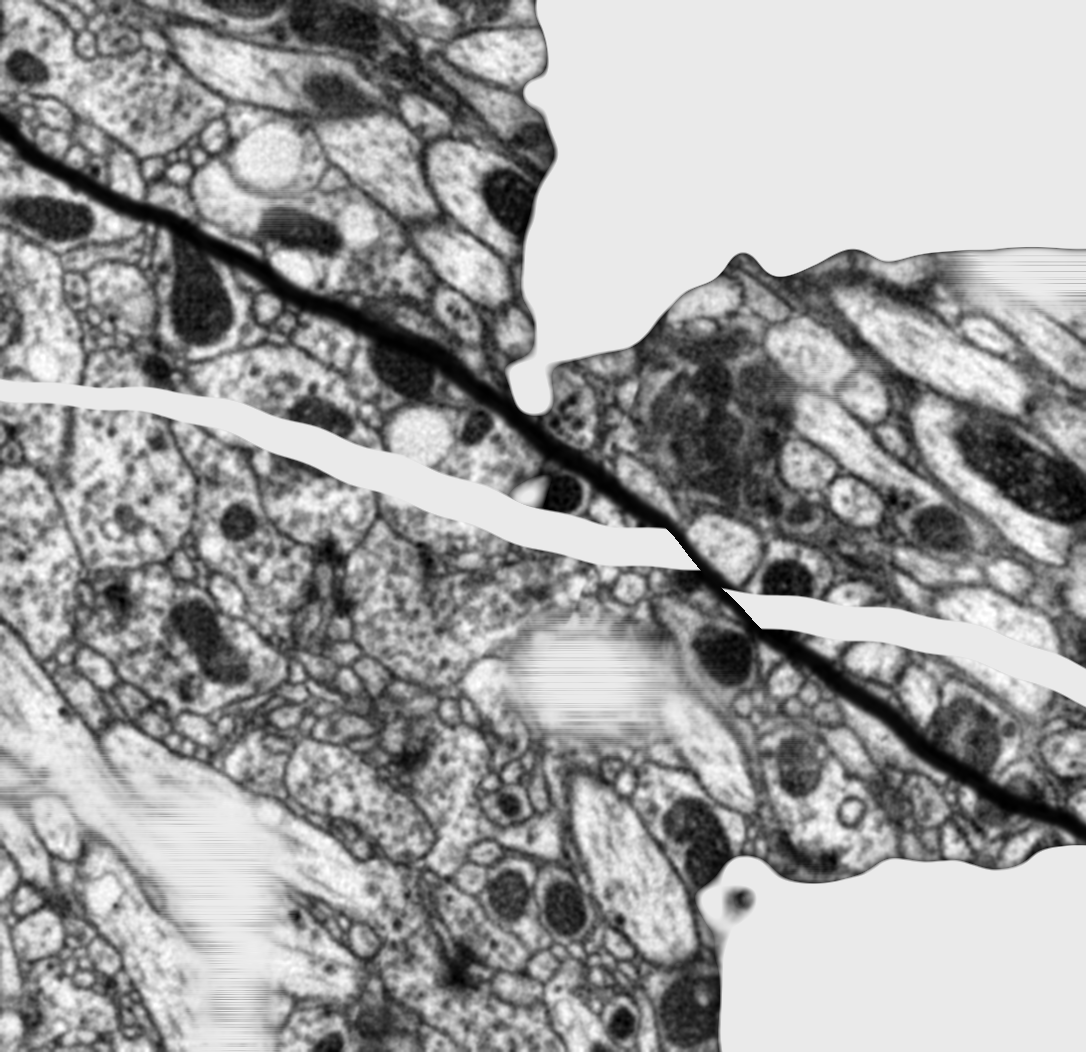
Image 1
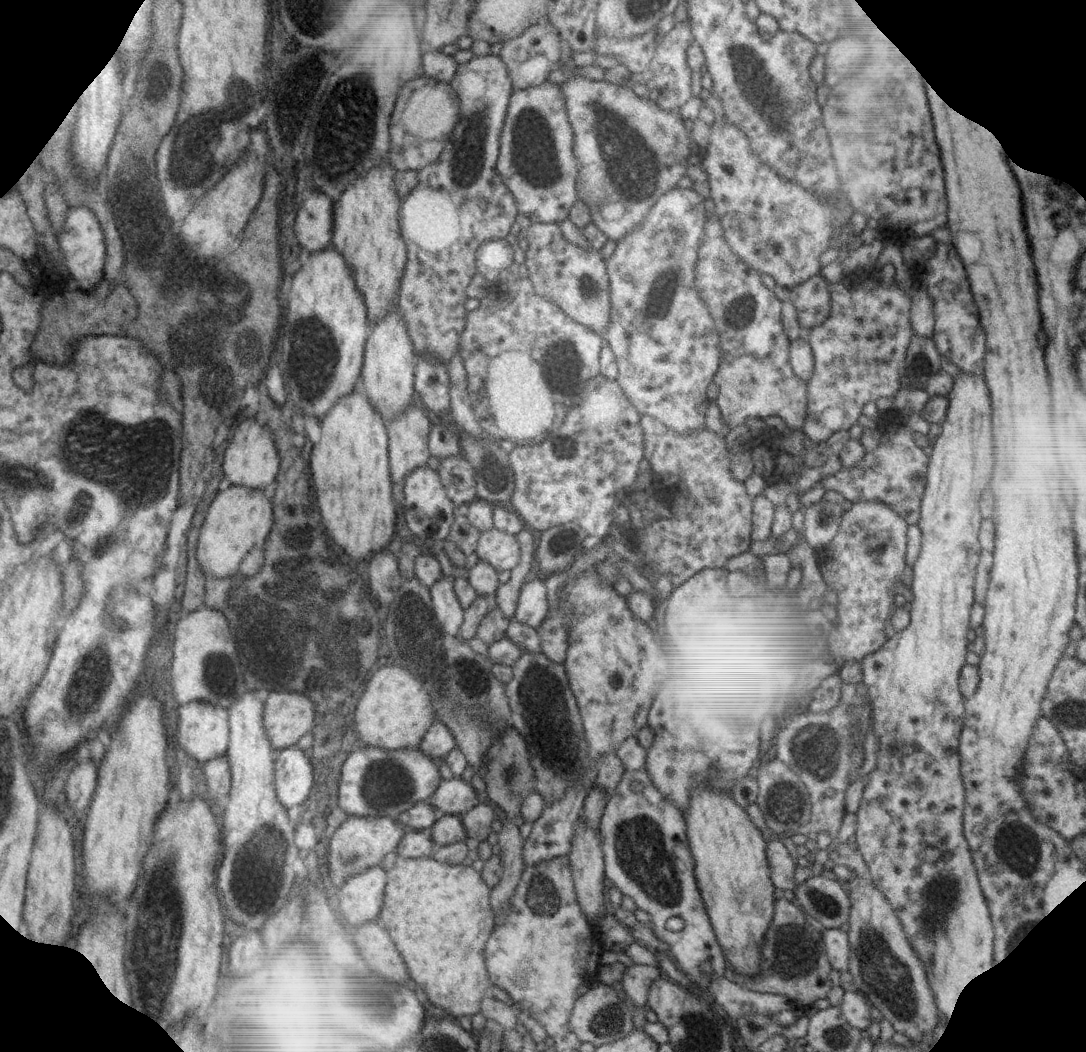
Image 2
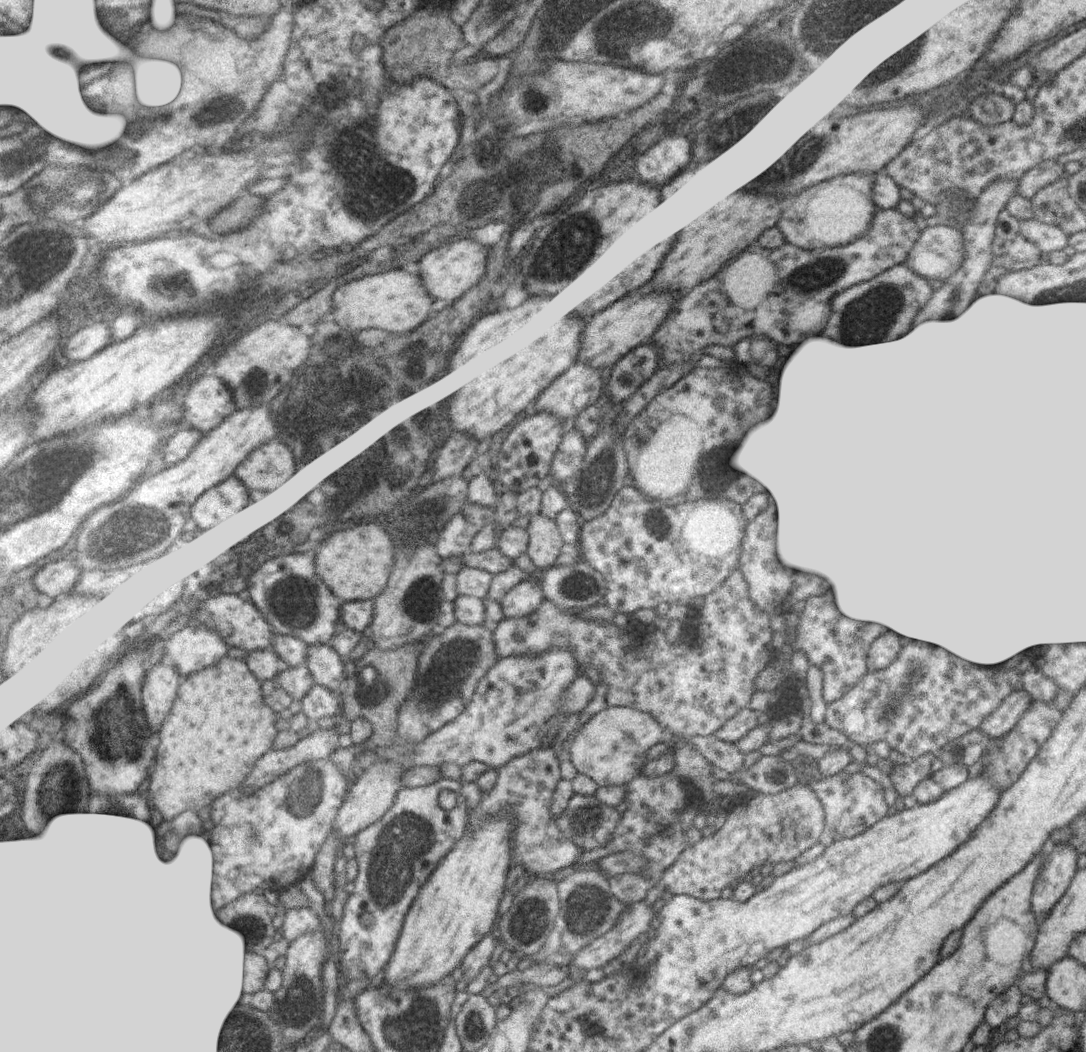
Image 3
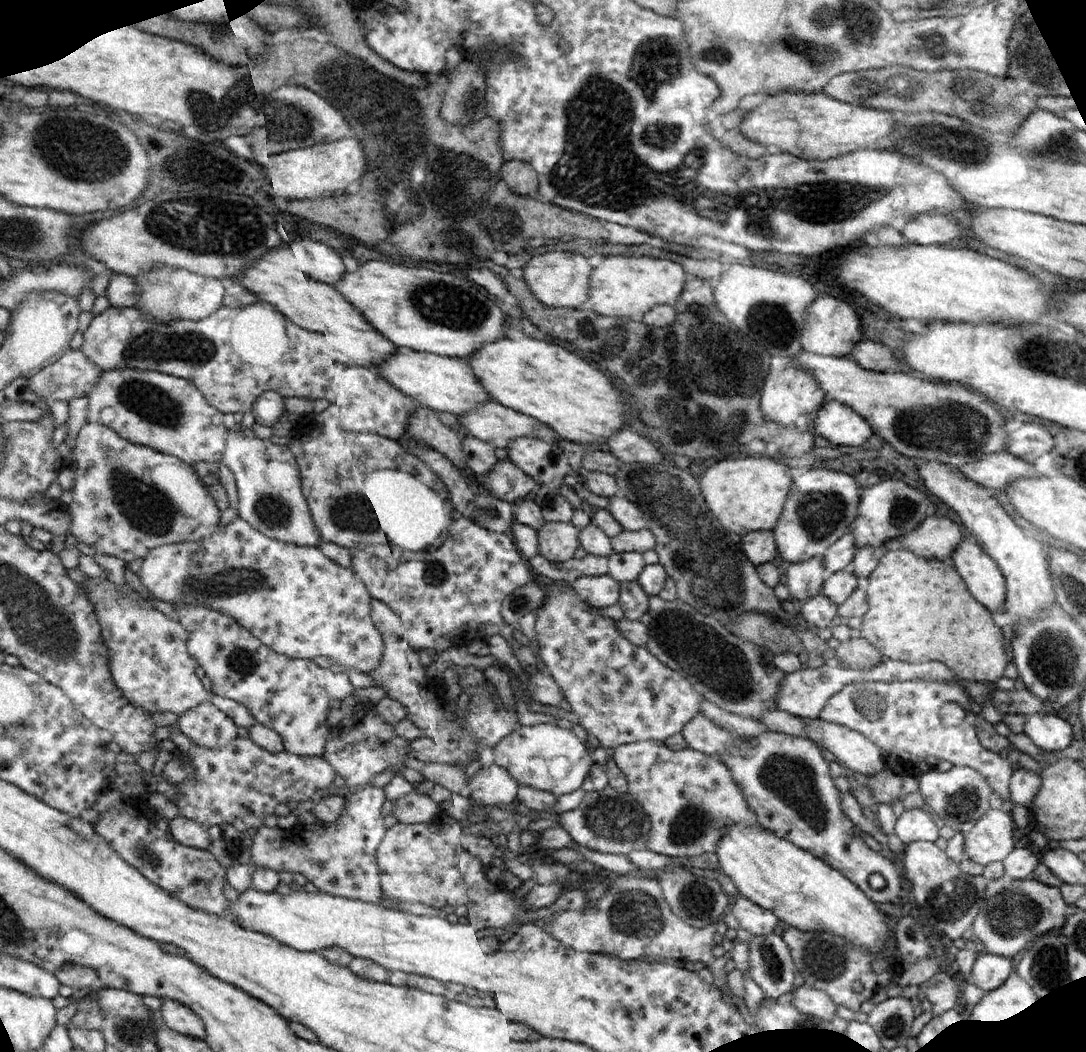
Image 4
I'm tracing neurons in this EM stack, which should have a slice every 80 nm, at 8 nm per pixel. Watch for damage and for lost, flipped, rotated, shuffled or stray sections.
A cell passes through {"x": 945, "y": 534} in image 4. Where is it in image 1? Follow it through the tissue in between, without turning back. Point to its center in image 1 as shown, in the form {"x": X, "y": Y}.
{"x": 877, "y": 657}

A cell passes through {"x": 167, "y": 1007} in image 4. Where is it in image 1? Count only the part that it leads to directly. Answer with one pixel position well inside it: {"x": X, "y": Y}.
{"x": 50, "y": 817}

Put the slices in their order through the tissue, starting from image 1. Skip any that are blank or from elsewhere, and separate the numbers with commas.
1, 3, 2, 4

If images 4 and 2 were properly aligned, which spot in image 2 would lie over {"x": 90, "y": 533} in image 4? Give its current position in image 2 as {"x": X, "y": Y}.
{"x": 675, "y": 126}

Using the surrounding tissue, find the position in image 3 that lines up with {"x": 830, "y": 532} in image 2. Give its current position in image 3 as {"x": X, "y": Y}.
{"x": 767, "y": 789}

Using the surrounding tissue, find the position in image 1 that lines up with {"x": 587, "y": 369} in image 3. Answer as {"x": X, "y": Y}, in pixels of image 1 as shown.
{"x": 511, "y": 322}

